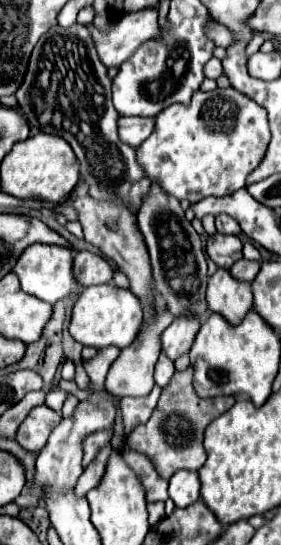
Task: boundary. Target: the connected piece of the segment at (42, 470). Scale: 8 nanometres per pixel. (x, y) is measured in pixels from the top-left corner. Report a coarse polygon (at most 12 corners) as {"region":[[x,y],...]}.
{"region":[[87,387],[37,457],[35,489],[73,489],[83,439],[115,421],[115,395]]}

